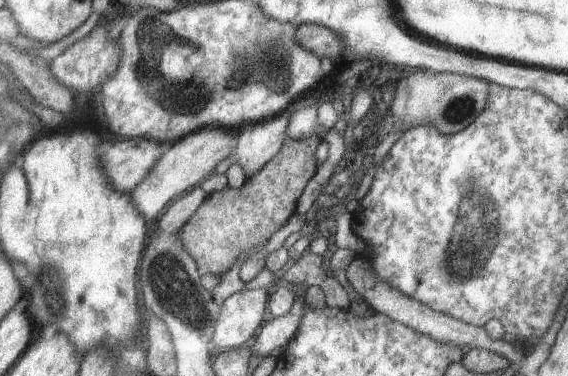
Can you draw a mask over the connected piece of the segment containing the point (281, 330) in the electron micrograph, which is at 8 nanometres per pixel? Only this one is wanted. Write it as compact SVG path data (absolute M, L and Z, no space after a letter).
M303 295L301 299L294 301L289 313L268 321L261 329L261 333L257 335L252 347L255 355L269 358L273 349L279 349L279 346L285 346L289 343L297 333L305 308L305 295Z

